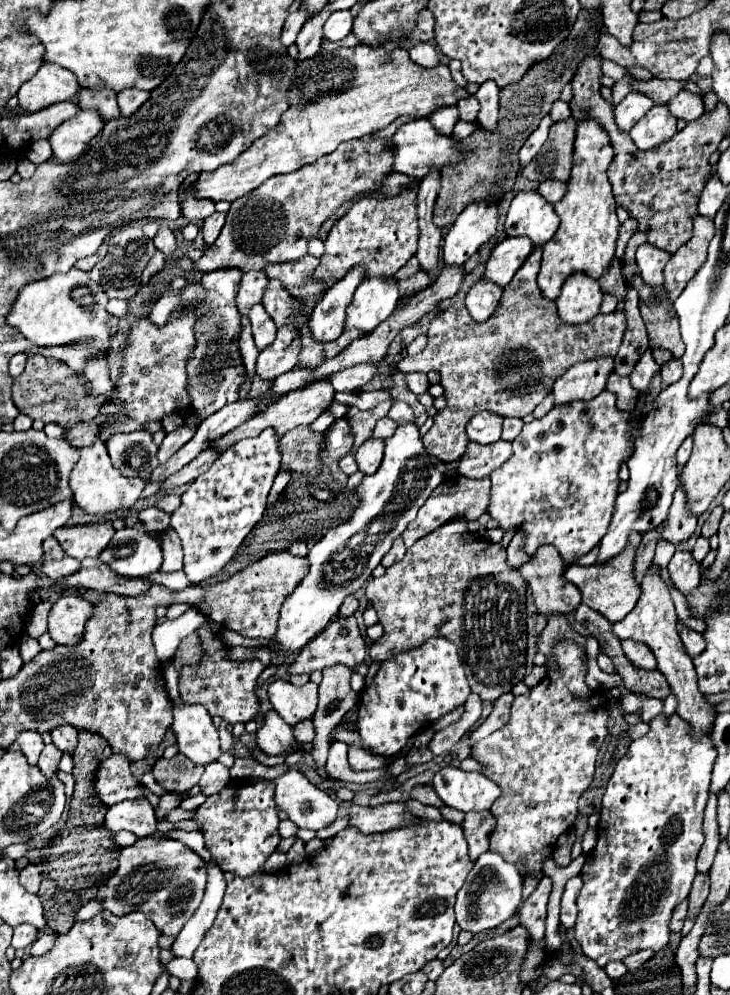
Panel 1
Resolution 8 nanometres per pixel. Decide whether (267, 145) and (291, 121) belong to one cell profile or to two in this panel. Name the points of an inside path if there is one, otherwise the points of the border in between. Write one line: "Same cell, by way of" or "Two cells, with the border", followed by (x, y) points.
Same cell, by way of (283, 137)

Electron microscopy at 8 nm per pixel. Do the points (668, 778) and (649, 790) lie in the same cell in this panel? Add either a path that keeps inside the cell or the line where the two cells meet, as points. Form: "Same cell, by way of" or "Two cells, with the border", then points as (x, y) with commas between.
Same cell, by way of (651, 787)

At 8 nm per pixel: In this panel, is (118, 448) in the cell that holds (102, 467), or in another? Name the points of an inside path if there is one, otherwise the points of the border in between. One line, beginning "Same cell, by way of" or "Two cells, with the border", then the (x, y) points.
Two cells, with the border (105, 443), (111, 461), (114, 463), (114, 466), (119, 471), (121, 471), (121, 473), (124, 476), (130, 478), (140, 477), (142, 480), (148, 482)

